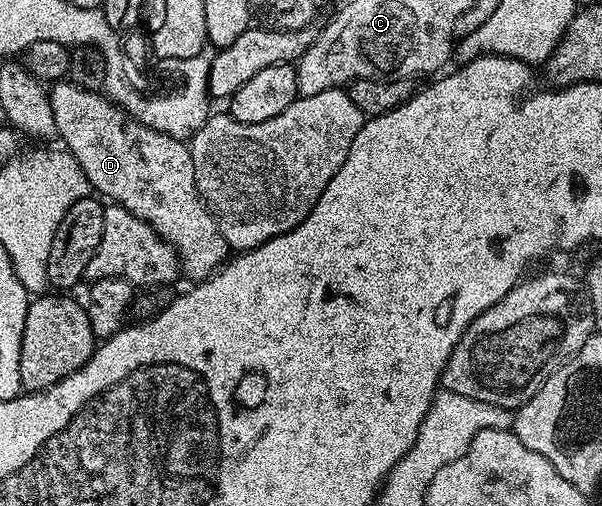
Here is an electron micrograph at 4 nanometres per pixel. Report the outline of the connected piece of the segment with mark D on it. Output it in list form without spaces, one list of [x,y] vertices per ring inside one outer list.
[[[69,79],[51,84],[48,92],[52,103],[52,117],[56,119],[57,140],[62,140],[66,144],[63,145],[65,152],[71,153],[76,163],[80,163],[95,194],[101,195],[107,202],[123,205],[125,209],[132,211],[132,215],[148,222],[159,237],[176,250],[183,278],[191,277],[191,282],[194,283],[205,281],[226,264],[232,250],[217,225],[217,219],[198,193],[190,146],[185,140],[135,121],[109,97],[93,89],[80,87]]]

